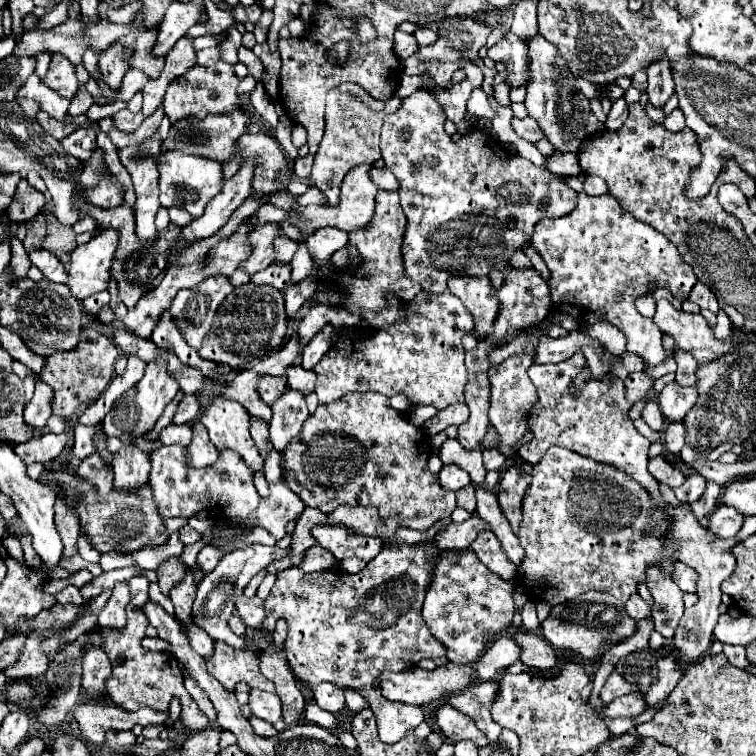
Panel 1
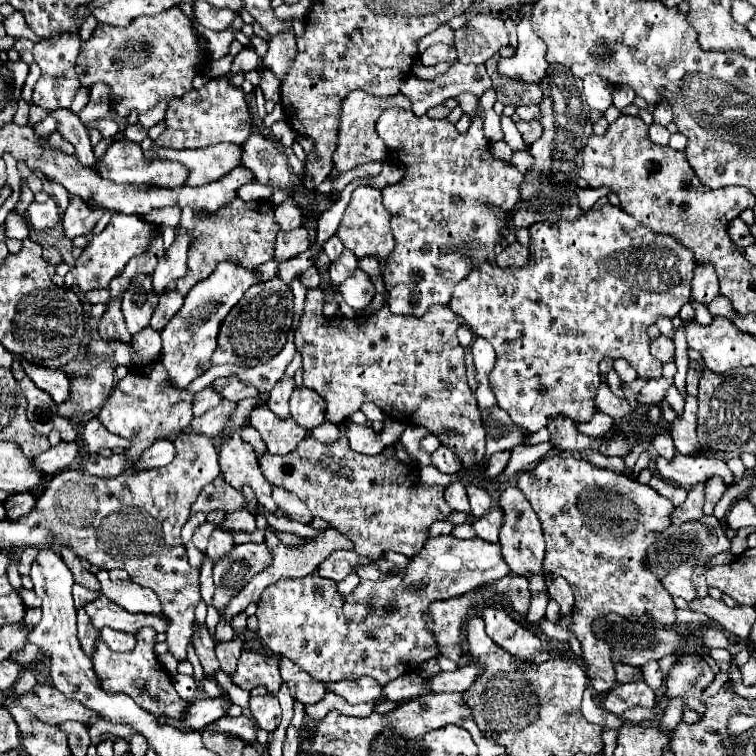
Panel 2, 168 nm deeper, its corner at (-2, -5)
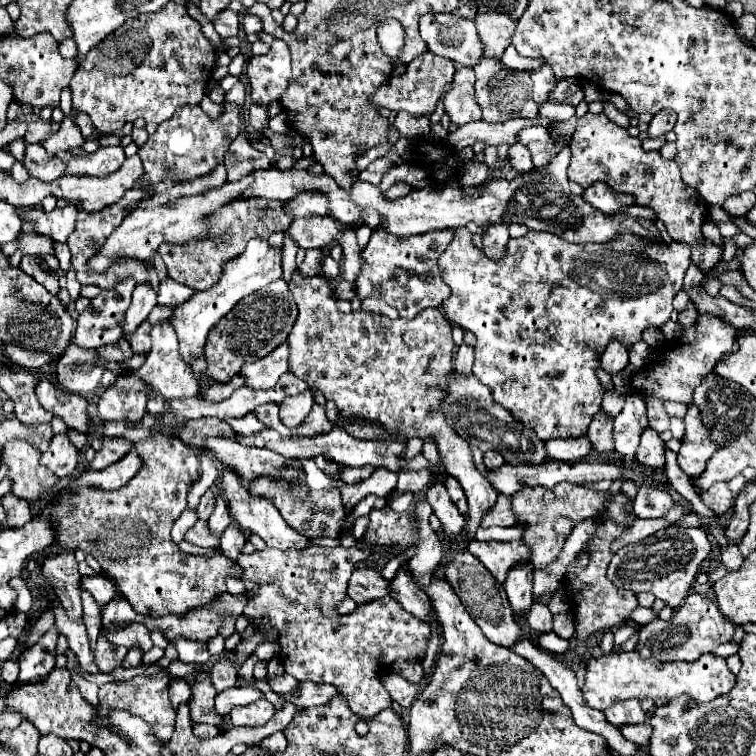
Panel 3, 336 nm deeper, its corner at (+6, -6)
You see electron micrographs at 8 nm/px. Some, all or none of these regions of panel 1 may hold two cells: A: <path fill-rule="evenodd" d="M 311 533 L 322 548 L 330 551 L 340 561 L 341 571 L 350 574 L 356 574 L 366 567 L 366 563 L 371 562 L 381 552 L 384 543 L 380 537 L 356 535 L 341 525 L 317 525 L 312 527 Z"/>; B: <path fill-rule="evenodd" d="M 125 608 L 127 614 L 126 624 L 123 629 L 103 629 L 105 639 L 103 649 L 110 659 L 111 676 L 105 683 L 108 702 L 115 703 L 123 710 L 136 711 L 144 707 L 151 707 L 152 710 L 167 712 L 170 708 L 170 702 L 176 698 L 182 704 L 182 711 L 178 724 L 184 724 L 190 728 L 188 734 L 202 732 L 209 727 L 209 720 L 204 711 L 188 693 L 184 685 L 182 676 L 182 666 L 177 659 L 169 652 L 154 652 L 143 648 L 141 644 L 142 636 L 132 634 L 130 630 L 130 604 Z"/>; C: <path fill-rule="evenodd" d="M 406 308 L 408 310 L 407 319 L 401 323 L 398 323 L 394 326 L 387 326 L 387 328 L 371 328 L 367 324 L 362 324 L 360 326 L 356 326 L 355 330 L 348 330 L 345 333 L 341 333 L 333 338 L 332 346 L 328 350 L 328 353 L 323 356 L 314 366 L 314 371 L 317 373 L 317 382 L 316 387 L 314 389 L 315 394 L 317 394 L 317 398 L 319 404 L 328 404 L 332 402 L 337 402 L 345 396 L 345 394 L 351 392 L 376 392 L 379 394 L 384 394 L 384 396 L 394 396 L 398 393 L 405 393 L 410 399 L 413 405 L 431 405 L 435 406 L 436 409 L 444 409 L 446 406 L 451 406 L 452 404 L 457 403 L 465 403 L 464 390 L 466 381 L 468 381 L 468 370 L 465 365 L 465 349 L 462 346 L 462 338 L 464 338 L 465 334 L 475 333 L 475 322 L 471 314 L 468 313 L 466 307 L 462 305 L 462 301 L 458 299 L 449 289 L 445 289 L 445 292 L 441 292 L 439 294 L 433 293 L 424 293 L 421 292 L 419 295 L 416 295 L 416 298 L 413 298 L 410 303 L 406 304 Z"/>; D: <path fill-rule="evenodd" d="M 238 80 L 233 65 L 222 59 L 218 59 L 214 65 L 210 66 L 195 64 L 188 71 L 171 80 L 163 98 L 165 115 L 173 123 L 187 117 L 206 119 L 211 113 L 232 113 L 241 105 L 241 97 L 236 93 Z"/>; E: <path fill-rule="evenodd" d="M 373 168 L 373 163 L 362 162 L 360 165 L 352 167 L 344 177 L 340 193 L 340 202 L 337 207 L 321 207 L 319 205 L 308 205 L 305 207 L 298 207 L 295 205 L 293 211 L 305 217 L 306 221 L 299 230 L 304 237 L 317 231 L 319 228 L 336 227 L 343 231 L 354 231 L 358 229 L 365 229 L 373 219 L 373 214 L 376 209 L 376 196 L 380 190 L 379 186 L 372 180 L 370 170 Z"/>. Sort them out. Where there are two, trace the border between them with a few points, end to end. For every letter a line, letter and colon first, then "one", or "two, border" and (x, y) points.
A: two, border (340, 561), (347, 557), (357, 556), (366, 562)
B: one
C: one
D: one
E: one

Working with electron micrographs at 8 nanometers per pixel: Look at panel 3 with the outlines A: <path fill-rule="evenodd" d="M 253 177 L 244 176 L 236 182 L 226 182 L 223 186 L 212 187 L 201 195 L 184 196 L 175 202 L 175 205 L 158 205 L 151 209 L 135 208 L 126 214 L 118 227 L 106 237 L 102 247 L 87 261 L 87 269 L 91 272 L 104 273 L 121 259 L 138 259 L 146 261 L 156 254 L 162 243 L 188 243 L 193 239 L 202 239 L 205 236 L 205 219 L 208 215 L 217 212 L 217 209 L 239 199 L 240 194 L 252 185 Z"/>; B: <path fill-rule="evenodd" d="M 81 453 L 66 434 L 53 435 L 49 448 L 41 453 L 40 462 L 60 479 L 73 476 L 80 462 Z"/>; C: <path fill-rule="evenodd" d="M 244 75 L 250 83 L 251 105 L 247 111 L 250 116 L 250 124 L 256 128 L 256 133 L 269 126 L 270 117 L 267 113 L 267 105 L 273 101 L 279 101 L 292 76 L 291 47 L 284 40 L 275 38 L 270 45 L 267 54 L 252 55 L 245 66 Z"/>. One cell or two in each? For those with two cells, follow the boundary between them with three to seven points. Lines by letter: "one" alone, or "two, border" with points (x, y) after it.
A: one
B: one
C: one

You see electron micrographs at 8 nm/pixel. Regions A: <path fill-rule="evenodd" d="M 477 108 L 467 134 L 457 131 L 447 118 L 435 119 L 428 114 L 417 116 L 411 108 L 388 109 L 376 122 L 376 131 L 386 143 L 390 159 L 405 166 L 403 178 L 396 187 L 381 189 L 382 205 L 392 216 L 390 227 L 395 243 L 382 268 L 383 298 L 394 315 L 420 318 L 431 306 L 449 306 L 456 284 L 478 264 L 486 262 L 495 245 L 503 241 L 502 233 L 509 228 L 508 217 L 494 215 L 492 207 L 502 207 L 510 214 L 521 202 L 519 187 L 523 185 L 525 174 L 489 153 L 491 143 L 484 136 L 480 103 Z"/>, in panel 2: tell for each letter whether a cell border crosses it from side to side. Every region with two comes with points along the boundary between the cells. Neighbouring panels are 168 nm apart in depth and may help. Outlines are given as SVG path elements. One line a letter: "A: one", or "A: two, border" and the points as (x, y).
A: one

